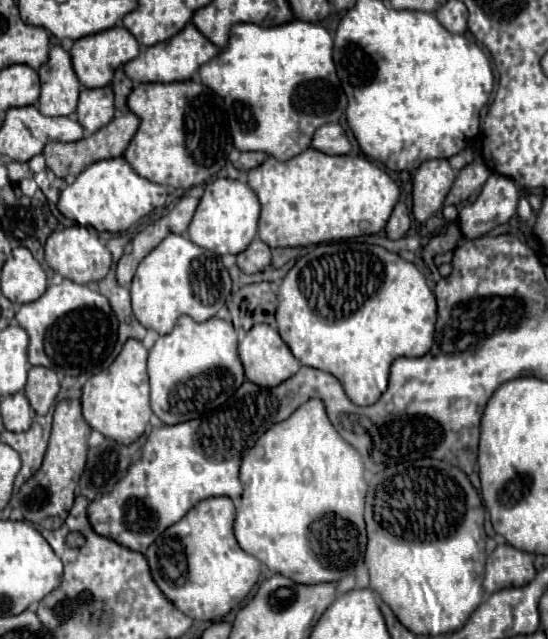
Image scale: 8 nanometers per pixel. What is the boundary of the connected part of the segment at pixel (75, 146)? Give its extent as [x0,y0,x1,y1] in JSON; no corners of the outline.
[43,111,139,177]

